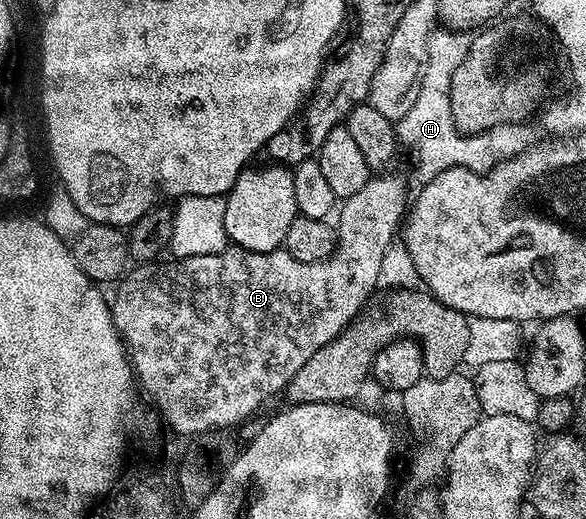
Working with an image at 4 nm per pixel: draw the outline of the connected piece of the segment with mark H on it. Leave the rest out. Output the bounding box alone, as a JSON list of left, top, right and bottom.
[397,30,527,181]

